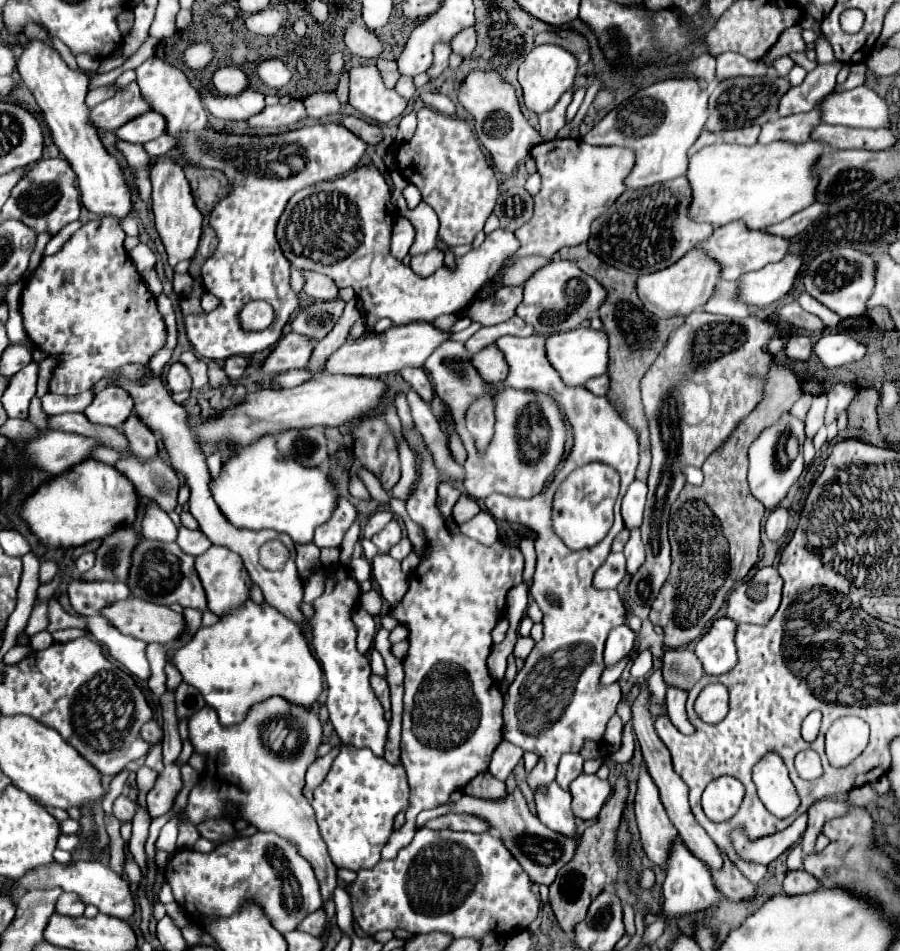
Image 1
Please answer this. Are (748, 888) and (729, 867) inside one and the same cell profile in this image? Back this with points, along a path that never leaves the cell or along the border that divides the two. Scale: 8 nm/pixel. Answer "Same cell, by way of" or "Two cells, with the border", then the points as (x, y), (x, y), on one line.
Same cell, by way of (729, 882)

